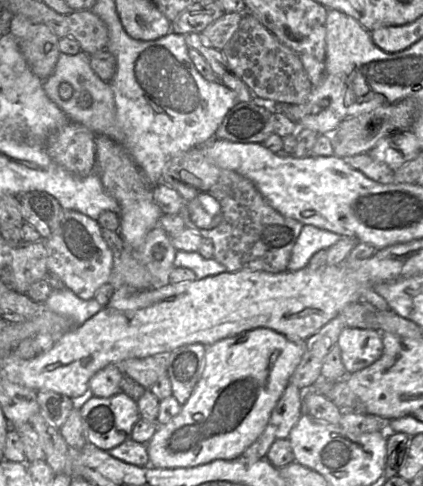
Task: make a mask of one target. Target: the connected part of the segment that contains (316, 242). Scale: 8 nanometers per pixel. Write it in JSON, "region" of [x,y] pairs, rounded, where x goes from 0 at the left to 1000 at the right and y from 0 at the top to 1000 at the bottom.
{"region":[[[719,463],[690,512],[678,556],[702,558],[726,547],[733,531],[754,514],[778,512],[809,484],[754,471],[738,463]]]}

